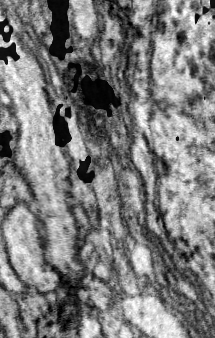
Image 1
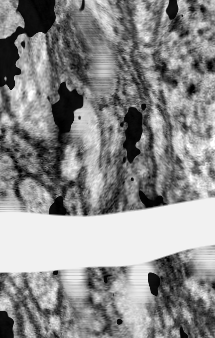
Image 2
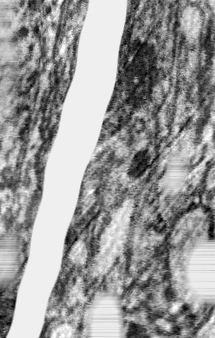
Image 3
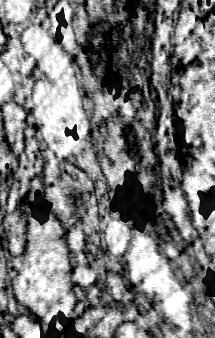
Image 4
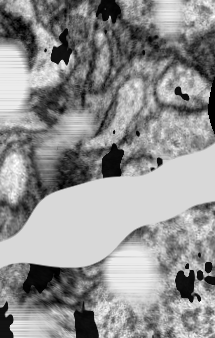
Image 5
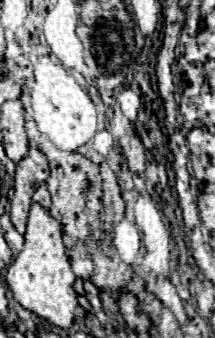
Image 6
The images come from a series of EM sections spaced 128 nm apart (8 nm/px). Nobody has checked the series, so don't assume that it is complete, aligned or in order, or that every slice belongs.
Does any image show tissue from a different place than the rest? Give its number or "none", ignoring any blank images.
5

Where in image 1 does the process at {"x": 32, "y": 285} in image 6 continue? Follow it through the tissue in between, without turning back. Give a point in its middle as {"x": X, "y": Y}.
{"x": 20, "y": 229}

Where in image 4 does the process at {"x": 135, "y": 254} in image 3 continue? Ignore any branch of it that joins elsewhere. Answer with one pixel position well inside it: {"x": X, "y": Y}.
{"x": 120, "y": 293}

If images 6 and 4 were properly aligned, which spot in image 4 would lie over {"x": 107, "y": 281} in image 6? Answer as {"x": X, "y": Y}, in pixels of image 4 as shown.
{"x": 107, "y": 277}

